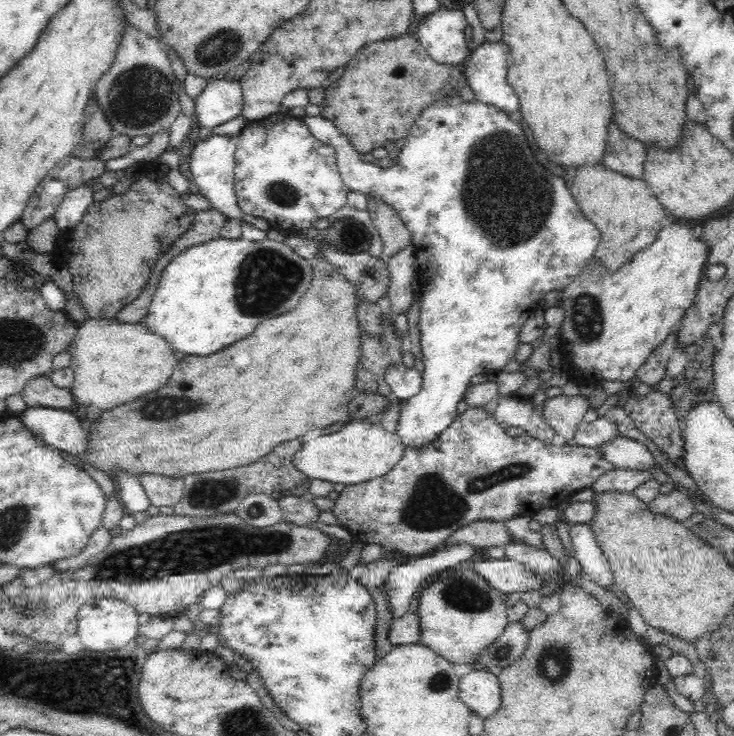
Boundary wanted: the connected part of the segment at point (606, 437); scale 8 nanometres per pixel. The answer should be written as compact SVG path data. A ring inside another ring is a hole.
M598 417L592 422L580 421L571 443L588 448L599 448L620 436L618 425L614 420Z

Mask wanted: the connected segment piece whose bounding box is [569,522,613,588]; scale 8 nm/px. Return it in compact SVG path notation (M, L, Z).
M579 522L569 526L574 555L581 565L581 570L598 586L606 588L613 583L608 560L604 557L594 531L589 523Z

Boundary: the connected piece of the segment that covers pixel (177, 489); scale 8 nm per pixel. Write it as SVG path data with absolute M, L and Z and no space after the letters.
M142 472L138 474L140 484L152 506L174 506L182 498L185 479L182 476L164 476Z

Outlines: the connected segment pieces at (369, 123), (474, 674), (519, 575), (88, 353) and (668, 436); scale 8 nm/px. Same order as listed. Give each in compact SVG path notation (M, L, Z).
M408 33L396 38L378 40L364 45L346 66L346 72L340 80L326 88L325 98L321 104L321 116L336 125L362 155L384 146L385 142L395 143L397 140L405 139L412 132L422 111L436 101L450 100L462 80L464 77L461 67L445 66L432 60L415 34Z
M473 669L459 682L460 700L472 714L487 720L501 707L499 679L491 672Z
M505 557L500 560L482 560L470 565L471 570L484 579L492 588L497 588L502 594L527 592L541 588L542 581L518 562Z
M87 318L79 325L78 334L76 334L69 352L68 367L74 372L73 385L70 388L74 400L78 404L91 406L101 412L112 410L120 404L131 403L132 400L150 394L150 392L156 392L170 380L178 363L174 358L172 348L166 344L164 338L148 332L146 326L144 327L139 322L128 324L115 318Z
M650 391L640 399L631 395L621 406L634 420L636 428L657 444L666 458L680 462L685 443L683 423L666 394Z

